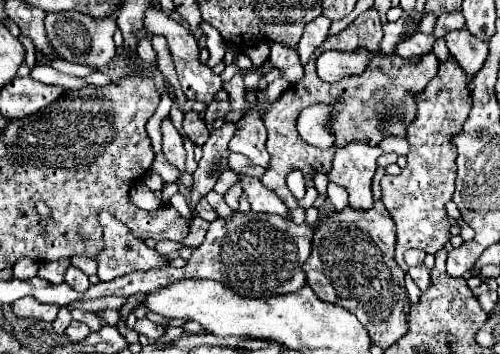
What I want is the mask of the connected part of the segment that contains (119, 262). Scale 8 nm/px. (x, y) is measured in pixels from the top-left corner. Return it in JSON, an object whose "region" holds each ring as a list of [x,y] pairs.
{"region":[[[101,214],[104,249],[97,254],[99,280],[113,280],[137,270],[167,268],[169,260],[157,250],[145,246],[143,240],[135,238],[129,228],[117,222],[111,214]]]}

